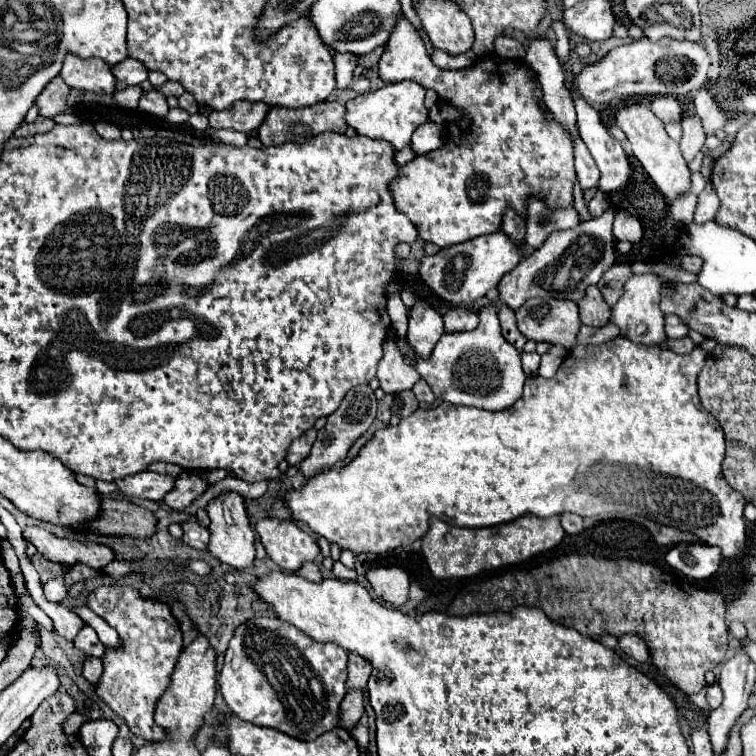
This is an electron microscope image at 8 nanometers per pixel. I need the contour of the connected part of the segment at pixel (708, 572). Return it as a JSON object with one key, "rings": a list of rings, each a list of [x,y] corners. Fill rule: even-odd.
{"rings":[[[680,543],[666,553],[666,563],[690,579],[708,579],[720,567],[720,549],[706,543]]]}

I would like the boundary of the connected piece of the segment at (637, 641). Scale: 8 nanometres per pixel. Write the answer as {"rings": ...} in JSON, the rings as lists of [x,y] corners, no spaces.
{"rings":[[[622,635],[620,637],[620,649],[636,661],[648,661],[650,659],[648,645],[644,643],[644,639],[640,639],[640,635]]]}

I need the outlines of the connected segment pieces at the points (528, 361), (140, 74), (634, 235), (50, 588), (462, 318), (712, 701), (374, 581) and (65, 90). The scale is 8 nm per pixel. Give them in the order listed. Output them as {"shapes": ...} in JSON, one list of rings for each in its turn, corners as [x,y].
{"shapes":[[[[522,353],[522,369],[528,377],[534,377],[538,373],[540,355],[538,353]]],[[[126,57],[118,65],[114,65],[112,73],[118,81],[124,81],[126,85],[140,85],[148,77],[148,69],[144,67],[144,63],[136,61],[132,57]]],[[[620,209],[614,217],[614,237],[618,241],[630,241],[630,243],[638,243],[642,239],[642,225],[640,221],[630,215],[626,209]]],[[[64,573],[62,577],[54,577],[50,579],[46,585],[44,585],[44,593],[50,601],[54,603],[60,603],[64,597],[68,597],[68,589],[74,585],[74,577],[72,573]]],[[[448,309],[442,319],[444,319],[446,333],[472,331],[478,325],[478,315],[470,309]]],[[[714,683],[714,685],[708,685],[706,699],[708,699],[708,705],[710,705],[710,709],[716,709],[716,707],[720,707],[720,705],[722,705],[722,699],[724,699],[724,695],[722,695],[722,689],[720,689],[720,685],[718,685],[718,683]]],[[[372,567],[366,573],[368,583],[372,585],[378,599],[400,607],[408,601],[408,585],[410,577],[400,567]]],[[[62,77],[52,79],[52,83],[48,83],[48,87],[44,87],[44,91],[36,97],[38,115],[54,117],[54,115],[62,113],[66,109],[68,93],[70,93],[70,87],[62,81]]]]}

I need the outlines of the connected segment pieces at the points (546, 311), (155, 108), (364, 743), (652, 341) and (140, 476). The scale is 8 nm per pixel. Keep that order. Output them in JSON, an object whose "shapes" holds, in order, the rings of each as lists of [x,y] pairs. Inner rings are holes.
{"shapes":[[[[540,297],[528,299],[516,313],[516,325],[520,333],[530,341],[546,341],[552,345],[562,345],[566,351],[570,351],[576,345],[576,335],[580,329],[580,317],[578,317],[578,305],[568,299],[550,299],[544,301]]],[[[158,89],[144,91],[140,97],[140,109],[150,115],[156,115],[156,117],[166,117],[166,113],[168,113],[166,97]]],[[[358,723],[358,725],[354,727],[352,735],[354,735],[354,739],[358,741],[360,749],[362,749],[362,751],[368,751],[368,743],[370,743],[370,739],[368,739],[368,729],[366,729],[366,727],[362,727],[362,725]]],[[[632,273],[628,281],[624,283],[624,295],[618,299],[618,303],[612,307],[612,323],[616,323],[622,331],[624,337],[632,339],[634,343],[644,343],[644,345],[664,345],[666,335],[664,335],[664,315],[658,307],[660,303],[660,279],[652,273],[642,273],[636,275]]],[[[142,471],[142,473],[128,475],[120,481],[116,481],[116,485],[128,497],[144,497],[144,499],[158,501],[173,488],[175,481],[176,477],[172,477],[172,475]]]]}

